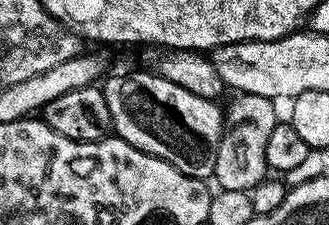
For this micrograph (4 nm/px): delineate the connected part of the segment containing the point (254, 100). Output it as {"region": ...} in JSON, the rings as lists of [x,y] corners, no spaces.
{"region":[[[240,93],[236,95],[235,100],[231,101],[229,106],[224,109],[224,129],[222,140],[218,144],[217,162],[214,163],[214,183],[219,185],[218,189],[223,190],[241,190],[248,192],[259,185],[262,180],[266,179],[269,169],[267,167],[267,159],[265,158],[265,145],[269,140],[269,135],[279,123],[279,117],[275,110],[276,103],[261,95],[249,95]]]}

